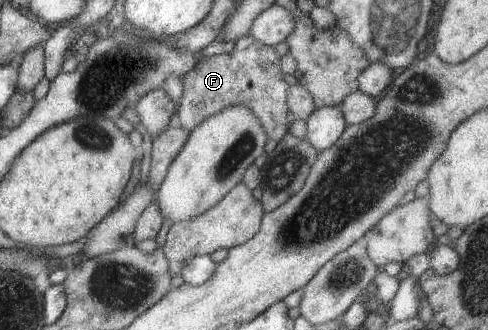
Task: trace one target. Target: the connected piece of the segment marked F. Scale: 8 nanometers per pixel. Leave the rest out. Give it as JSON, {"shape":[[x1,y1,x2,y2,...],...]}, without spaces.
{"shape":[[249,35,235,39,229,53,199,59,184,74,182,80,182,93,176,106,180,127,191,132,207,117,227,107,241,105,247,107,258,120,268,138,269,146,279,142,288,132,290,121,286,103,290,86,283,80,279,59,274,46,264,45]]}

